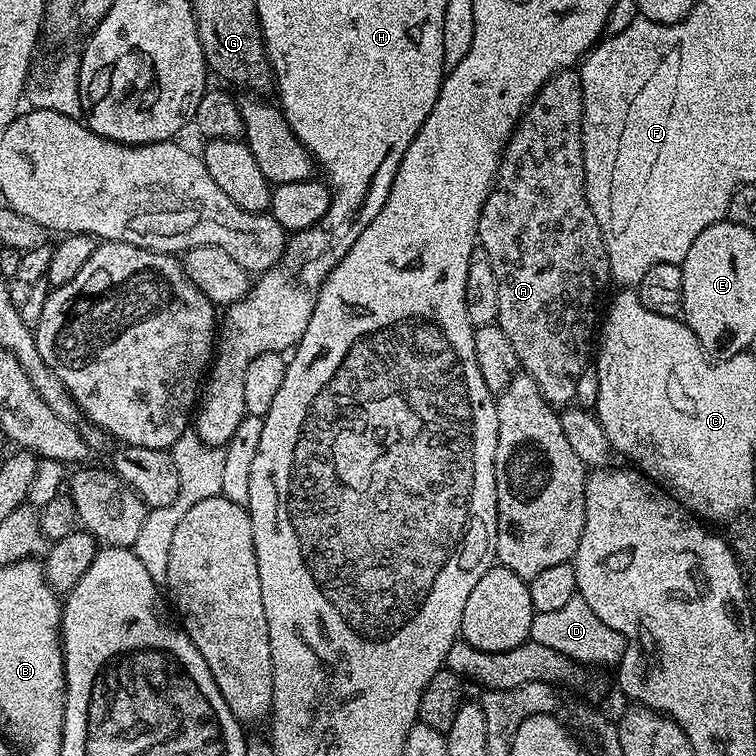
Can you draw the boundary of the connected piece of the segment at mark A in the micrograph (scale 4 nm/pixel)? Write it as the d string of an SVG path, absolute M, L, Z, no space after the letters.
M565 70L550 77L532 99L532 103L524 110L522 119L516 123L508 144L504 147L504 154L500 157L500 168L496 172L496 182L492 185L492 192L486 198L480 220L476 224L476 235L479 247L490 258L490 266L494 266L494 278L498 281L498 314L496 323L500 325L502 334L510 338L510 346L514 346L517 365L538 382L538 390L542 390L542 398L553 408L560 410L571 405L578 390L578 377L582 370L590 366L590 357L594 352L594 337L598 332L598 325L602 320L600 303L609 295L608 284L613 283L608 251L604 245L604 236L600 233L598 218L594 218L594 210L590 210L588 199L584 193L584 135L580 124L584 120L584 87L580 85L580 77L575 71Z

